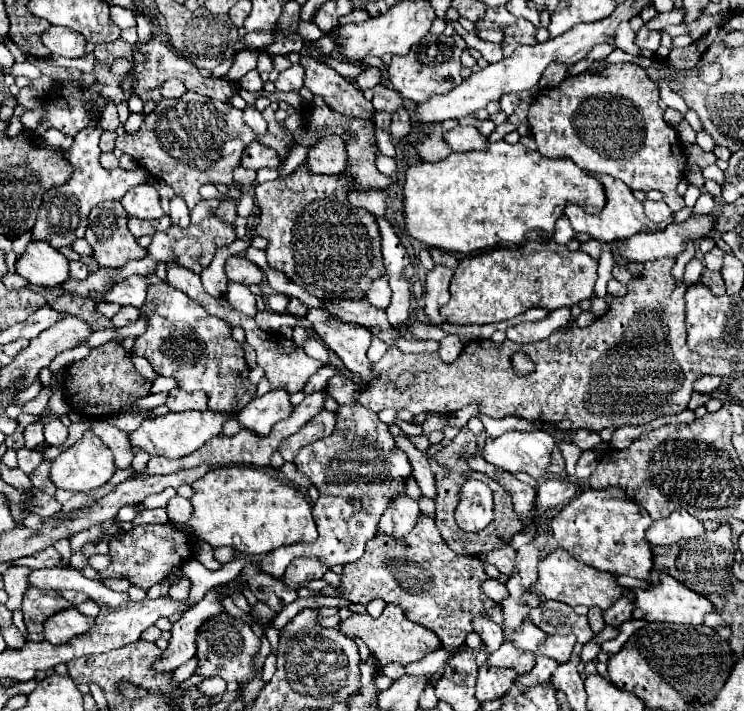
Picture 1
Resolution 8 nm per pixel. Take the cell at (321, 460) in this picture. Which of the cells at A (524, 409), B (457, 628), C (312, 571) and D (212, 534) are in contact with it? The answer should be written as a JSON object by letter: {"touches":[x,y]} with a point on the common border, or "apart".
{"A":{"touches":[361,404]},"B":{"touches":[363,552]},"C":{"touches":[309,557]},"D":{"touches":[299,542]}}

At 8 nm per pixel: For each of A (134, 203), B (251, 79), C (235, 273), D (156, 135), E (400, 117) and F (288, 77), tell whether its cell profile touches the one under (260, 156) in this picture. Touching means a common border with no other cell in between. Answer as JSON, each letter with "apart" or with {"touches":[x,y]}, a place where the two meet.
{"A":"apart","B":"apart","C":"apart","D":{"touches":[243,150]},"E":"apart","F":"apart"}

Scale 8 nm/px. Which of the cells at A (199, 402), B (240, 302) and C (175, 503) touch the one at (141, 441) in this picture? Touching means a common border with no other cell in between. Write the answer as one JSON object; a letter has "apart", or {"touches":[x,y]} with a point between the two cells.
{"A":{"touches":[188,410]},"B":"apart","C":"apart"}

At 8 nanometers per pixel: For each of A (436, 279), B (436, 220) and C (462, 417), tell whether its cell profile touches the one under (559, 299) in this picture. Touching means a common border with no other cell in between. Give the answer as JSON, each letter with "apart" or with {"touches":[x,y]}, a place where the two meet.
{"A":{"touches":[448,299]},"B":{"touches":[483,250]},"C":"apart"}

